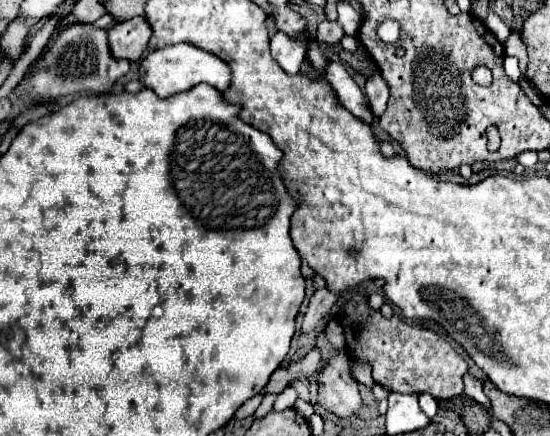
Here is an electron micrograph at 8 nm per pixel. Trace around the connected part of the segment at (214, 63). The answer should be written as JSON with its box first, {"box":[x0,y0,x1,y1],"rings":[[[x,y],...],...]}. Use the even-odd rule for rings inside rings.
{"box":[139,44,231,98],"rings":[[[173,44],[173,46],[165,46],[159,50],[149,52],[143,60],[141,60],[141,70],[139,70],[141,82],[155,90],[155,94],[159,98],[171,96],[171,94],[179,94],[179,92],[187,92],[193,86],[205,82],[211,84],[215,88],[219,88],[221,92],[229,88],[231,84],[231,70],[229,64],[223,62],[221,58],[217,58],[215,54],[203,52],[201,48],[193,46],[193,44]]]}

